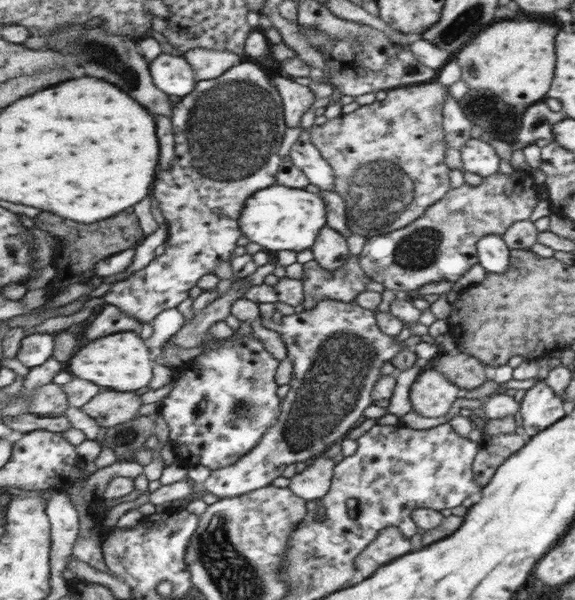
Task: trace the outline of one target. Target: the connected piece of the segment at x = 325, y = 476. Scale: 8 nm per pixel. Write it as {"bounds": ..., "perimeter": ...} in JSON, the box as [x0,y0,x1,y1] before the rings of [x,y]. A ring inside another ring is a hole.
{"bounds":[288,455,336,502],"perimeter":[[[320,455],[304,471],[292,476],[288,487],[308,502],[322,499],[330,491],[336,466],[334,458]]]}

